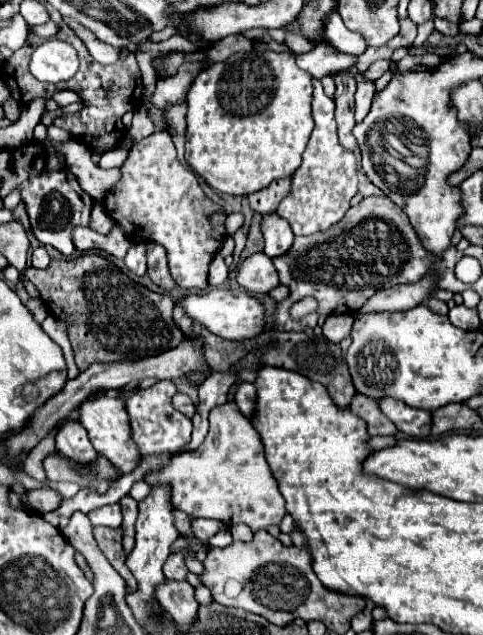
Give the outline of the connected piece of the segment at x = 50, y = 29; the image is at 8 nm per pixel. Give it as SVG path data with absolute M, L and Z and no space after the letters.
M50 20L50 22L42 24L42 26L32 26L30 32L36 34L38 38L50 38L50 36L54 36L54 34L58 32L58 24L54 24L54 22Z

